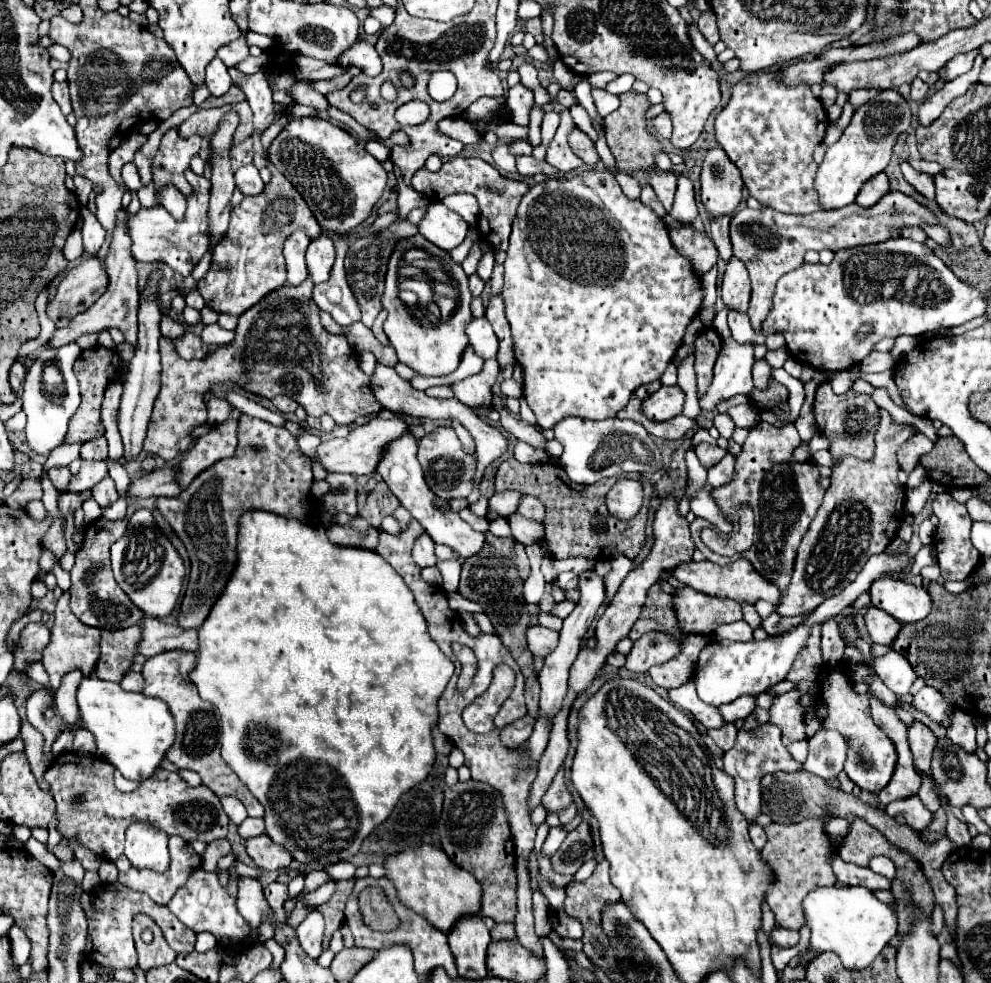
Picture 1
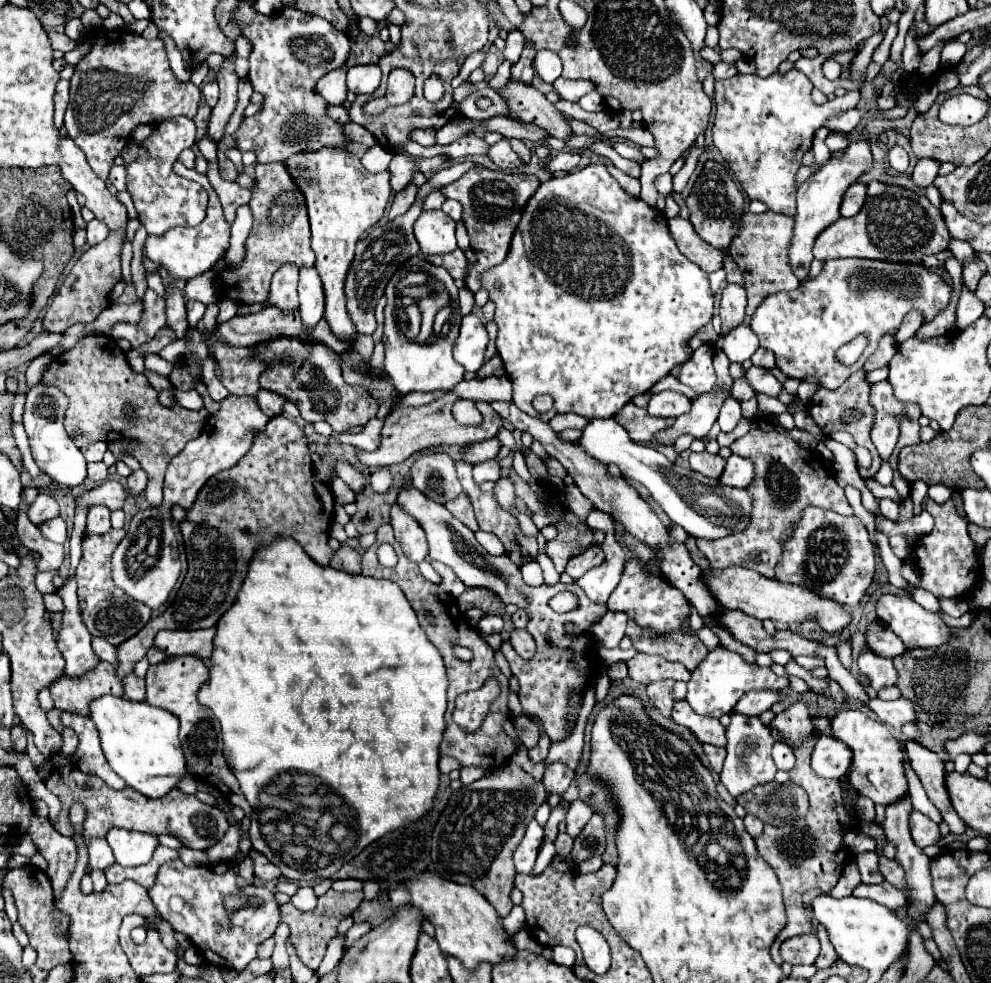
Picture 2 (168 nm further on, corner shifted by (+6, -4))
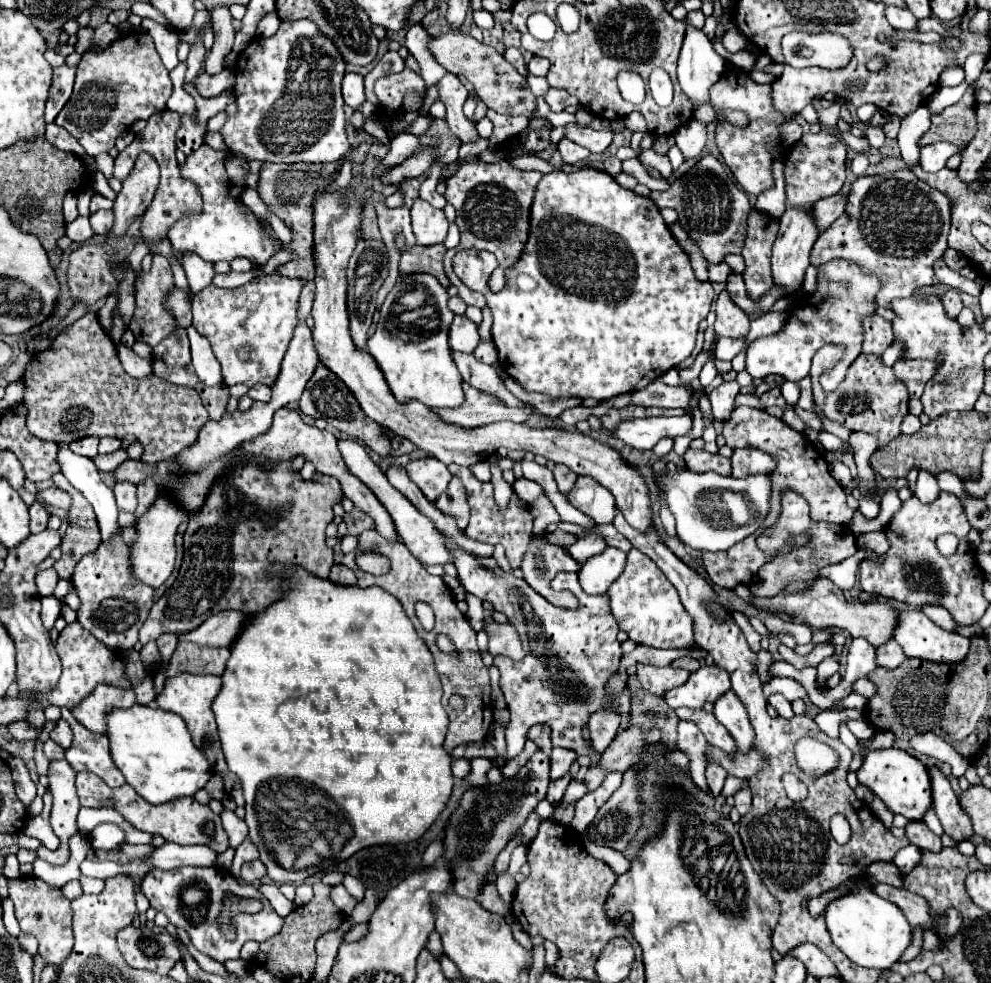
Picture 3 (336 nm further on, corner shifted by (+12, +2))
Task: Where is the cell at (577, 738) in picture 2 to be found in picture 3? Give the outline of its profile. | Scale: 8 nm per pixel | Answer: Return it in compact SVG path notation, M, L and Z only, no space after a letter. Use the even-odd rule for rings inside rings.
M568 773L561 779L557 779L557 780L551 781L549 783L548 792L546 794L546 799L550 803L556 804L561 801L561 799L566 791L566 788L571 781L570 778L571 777Z

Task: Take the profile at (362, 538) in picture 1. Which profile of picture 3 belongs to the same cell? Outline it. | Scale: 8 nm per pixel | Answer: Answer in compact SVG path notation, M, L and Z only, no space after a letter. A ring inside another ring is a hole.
M335 563L335 565L331 567L329 579L331 579L331 581L337 581L339 585L355 585L355 583L357 583L355 573L353 573L349 567L341 565L341 563Z

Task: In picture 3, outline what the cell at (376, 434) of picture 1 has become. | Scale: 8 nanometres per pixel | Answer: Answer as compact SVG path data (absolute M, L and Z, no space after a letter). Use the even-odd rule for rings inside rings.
M463 383L463 393L465 393L463 405L449 407L449 409L433 409L433 413L441 421L447 421L465 429L475 429L475 427L489 425L495 421L523 423L531 415L531 413L523 413L523 409L507 409L499 405L495 397L487 397L485 393L479 393L467 383Z

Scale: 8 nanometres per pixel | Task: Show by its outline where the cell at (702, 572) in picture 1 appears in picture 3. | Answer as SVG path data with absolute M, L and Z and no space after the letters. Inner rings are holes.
M815 579L815 583L811 587L801 589L797 593L789 593L783 589L779 595L773 595L773 597L751 595L751 605L767 607L767 609L781 609L781 611L789 613L791 619L811 625L813 629L829 629L829 627L845 629L851 637L865 637L875 647L879 647L891 639L891 633L895 627L895 617L897 617L897 611L885 603L857 603L857 605L849 603L843 597L843 591L829 579Z

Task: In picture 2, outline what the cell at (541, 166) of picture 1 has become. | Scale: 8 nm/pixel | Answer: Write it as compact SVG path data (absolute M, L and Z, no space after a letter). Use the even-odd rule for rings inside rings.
M501 139L499 143L491 145L487 151L487 157L503 171L515 171L523 167L523 161L515 155L515 151L509 145L509 139Z

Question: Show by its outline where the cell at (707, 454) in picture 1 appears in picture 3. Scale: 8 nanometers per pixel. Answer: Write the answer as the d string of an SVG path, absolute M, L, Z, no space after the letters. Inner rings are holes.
M687 449L683 455L683 461L687 469L691 471L715 471L719 475L729 475L731 473L731 461L727 457L721 457L717 453L709 453L703 449Z

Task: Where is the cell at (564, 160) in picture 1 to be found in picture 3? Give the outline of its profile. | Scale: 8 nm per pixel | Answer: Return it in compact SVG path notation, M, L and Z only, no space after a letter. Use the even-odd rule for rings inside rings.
M563 137L563 139L559 141L559 153L561 153L561 157L563 157L565 163L575 165L575 163L587 159L591 151L589 151L587 147L581 147L581 145L577 145L577 143L573 143L573 141L569 141L569 139Z

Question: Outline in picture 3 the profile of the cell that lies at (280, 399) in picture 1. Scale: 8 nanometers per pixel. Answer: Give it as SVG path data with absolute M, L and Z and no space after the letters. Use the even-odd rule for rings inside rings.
M257 383L255 387L249 389L247 395L251 399L255 399L255 401L269 401L271 399L271 387L269 385L263 385L263 383Z

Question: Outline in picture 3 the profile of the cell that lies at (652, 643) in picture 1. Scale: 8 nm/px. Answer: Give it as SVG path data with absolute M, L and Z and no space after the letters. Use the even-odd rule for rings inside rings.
M639 663L637 677L639 677L639 683L643 689L647 689L655 695L663 695L665 691L683 685L689 677L689 671L675 669L675 667L655 667L655 665Z

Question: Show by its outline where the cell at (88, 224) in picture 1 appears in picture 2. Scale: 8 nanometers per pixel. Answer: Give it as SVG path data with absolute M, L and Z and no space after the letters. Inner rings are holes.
M93 219L89 225L87 225L87 243L93 247L97 243L101 243L105 237L109 235L109 227L97 219Z

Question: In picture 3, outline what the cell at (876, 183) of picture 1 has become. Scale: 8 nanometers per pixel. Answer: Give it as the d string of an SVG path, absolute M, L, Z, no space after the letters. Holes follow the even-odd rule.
M843 191L831 195L831 197L823 197L813 205L813 215L817 225L821 225L819 229L825 231L839 215L843 215L847 207L847 195Z

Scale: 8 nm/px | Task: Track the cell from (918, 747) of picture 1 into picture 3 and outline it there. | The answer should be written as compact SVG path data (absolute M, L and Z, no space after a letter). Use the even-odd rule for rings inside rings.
M927 767L929 779L931 779L931 793L933 793L933 809L945 829L947 835L951 835L955 841L965 841L973 835L971 819L959 809L959 799L953 793L949 779L937 769Z

